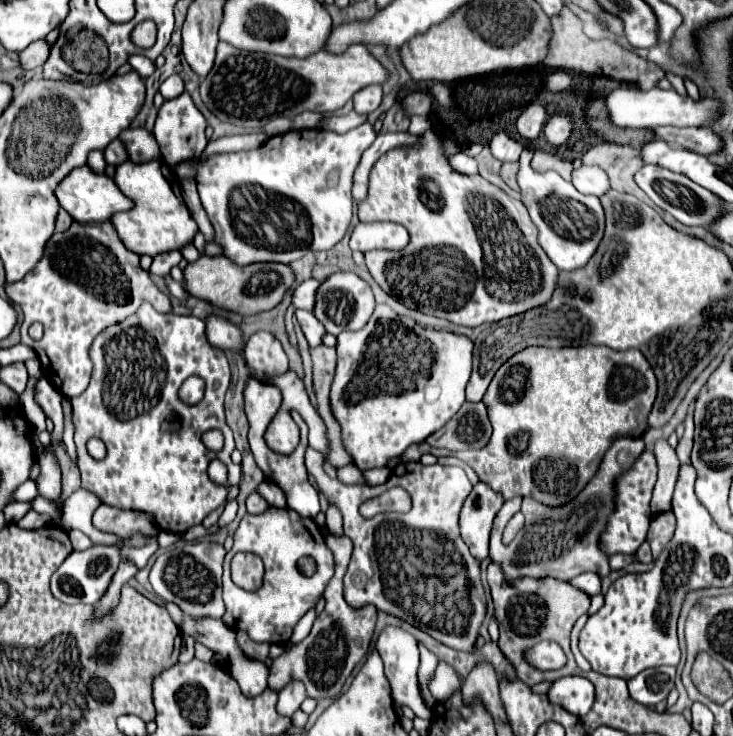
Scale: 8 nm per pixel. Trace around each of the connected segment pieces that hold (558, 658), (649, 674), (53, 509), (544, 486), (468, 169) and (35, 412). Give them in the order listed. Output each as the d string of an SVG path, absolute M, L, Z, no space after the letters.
M541 641L541 643L525 649L523 659L539 671L555 671L555 669L565 667L565 663L567 663L563 649L553 641Z
M653 667L645 669L629 683L631 697L641 705L657 705L667 699L669 691L675 687L675 667Z
M38 496L31 502L31 509L39 512L46 513L50 516L51 520L54 521L59 516L59 506L51 503L44 497Z
M581 345L581 347L563 347L563 349L549 349L549 347L529 347L529 349L523 349L521 353L515 353L509 361L505 361L501 365L501 369L495 373L485 397L483 397L483 403L489 411L489 421L493 425L493 435L489 439L489 443L479 449L479 451L455 451L455 453L449 453L447 449L429 449L429 453L433 455L455 455L459 459L463 459L475 473L477 477L487 483L495 493L503 495L503 497L515 497L515 495L521 495L521 497L535 497L537 501L541 503L547 503L547 505L563 505L565 501L571 501L583 487L585 483L589 483L589 479L593 477L593 473L597 471L597 465L601 463L601 457L605 455L605 449L609 449L609 445L613 443L615 437L643 437L643 433L647 431L647 417L651 413L651 407L653 407L653 401L657 397L657 377L649 365L649 361L643 357L641 351L637 349L629 349L629 351L613 351L609 347L595 347L595 345Z
M457 153L457 155L451 155L449 157L449 165L459 171L459 173L465 173L465 175L475 175L477 173L477 161L465 153Z
M31 377L27 383L27 389L19 395L19 401L21 401L21 409L27 417L27 421L33 425L35 433L41 433L45 429L45 413L39 407L39 403L35 401L35 385L37 385L37 379Z

